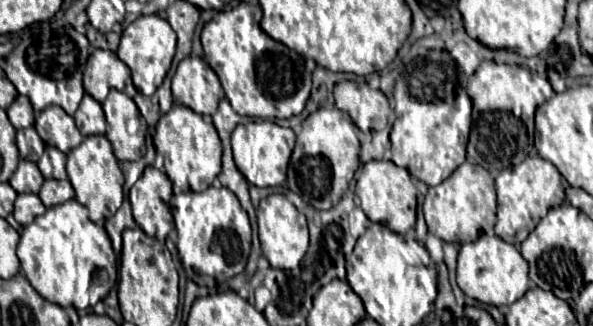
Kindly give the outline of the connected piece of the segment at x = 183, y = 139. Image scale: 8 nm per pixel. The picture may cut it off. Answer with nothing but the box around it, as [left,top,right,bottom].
[154,105,222,191]

